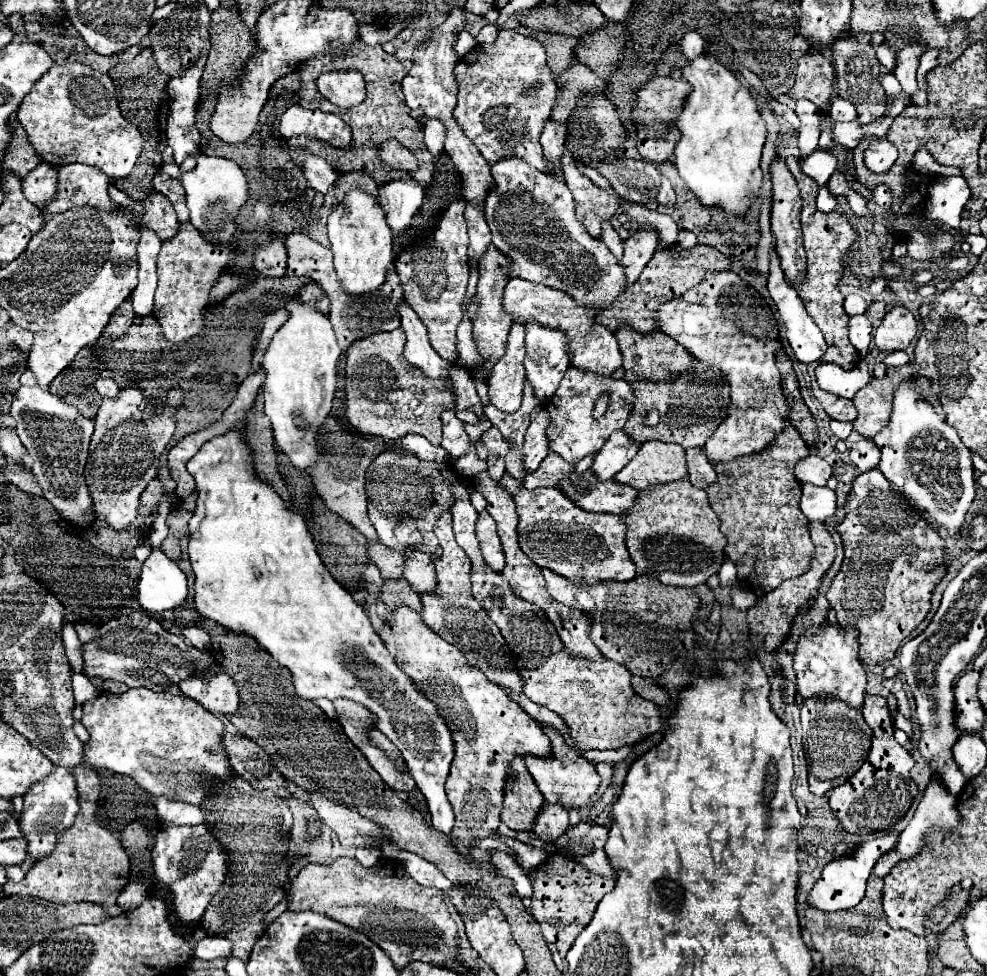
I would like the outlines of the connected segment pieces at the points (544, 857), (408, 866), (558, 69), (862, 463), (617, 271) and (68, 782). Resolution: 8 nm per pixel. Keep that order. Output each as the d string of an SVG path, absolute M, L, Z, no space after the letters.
M491 832L491 838L505 842L513 850L513 854L517 858L517 864L523 866L525 870L537 870L541 864L545 864L549 860L549 852L545 852L543 848L529 846L529 844L519 842L519 840L509 840L507 836L503 836L499 832Z
M401 850L399 852L399 858L397 858L407 874L410 875L417 884L425 886L425 888L439 888L439 890L445 890L445 892L451 892L453 884L443 876L443 872L439 872L439 868L435 868L431 862L425 862L423 858L419 858L417 854L413 852L407 852L407 850Z
M517 28L521 34L527 34L535 40L539 40L547 52L547 64L555 74L563 74L565 68L569 68L569 60L573 60L575 48L577 48L577 40L571 36L563 36L563 34L545 34L545 32L535 32L529 28Z
M871 438L855 442L849 452L851 452L851 462L859 468L859 472L877 468L877 464L881 460L881 450L875 446L875 442Z
M517 156L491 164L491 174L495 184L487 194L483 212L495 248L511 258L511 276L553 286L569 294L579 306L591 306L597 312L607 310L625 292L625 268L575 218L575 200L567 184L529 166Z
M55 768L47 778L39 780L33 788L29 788L23 800L25 806L23 814L19 814L19 826L25 832L29 854L35 860L39 860L53 850L55 834L61 832L63 828L69 828L75 822L75 816L79 812L79 792L75 772L71 772L69 768Z

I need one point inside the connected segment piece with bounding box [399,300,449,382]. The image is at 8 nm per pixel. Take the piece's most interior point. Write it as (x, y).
(418, 351)

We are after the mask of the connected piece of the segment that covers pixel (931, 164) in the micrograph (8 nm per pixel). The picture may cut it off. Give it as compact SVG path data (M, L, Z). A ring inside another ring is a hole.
M921 146L915 156L913 156L913 168L921 174L927 176L959 176L961 170L959 168L951 168L951 166L941 166L939 162L935 162L935 158L929 154L929 150L925 146Z

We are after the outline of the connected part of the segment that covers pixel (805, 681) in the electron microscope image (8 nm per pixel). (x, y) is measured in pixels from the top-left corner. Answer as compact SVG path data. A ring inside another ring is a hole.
M827 624L817 630L805 630L795 652L797 690L803 700L807 698L837 698L859 710L865 698L865 668L857 658L857 632L845 630L839 624Z

